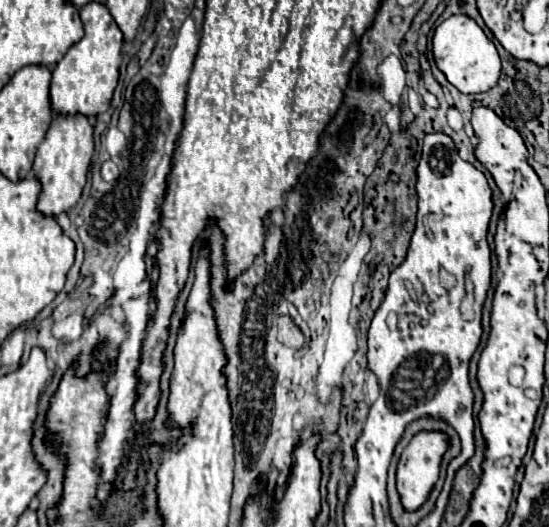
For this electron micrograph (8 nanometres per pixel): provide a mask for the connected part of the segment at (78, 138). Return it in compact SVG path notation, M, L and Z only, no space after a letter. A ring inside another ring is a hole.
M55 114L51 128L47 130L45 140L37 148L33 172L41 180L41 196L39 196L39 212L43 214L61 214L71 210L83 192L87 182L87 172L93 156L93 126L83 114Z

